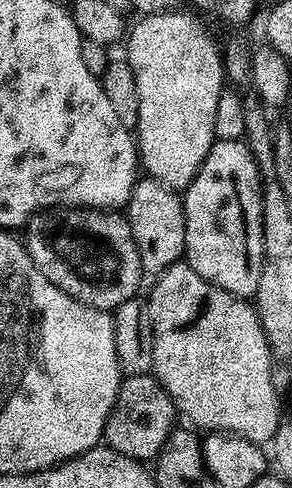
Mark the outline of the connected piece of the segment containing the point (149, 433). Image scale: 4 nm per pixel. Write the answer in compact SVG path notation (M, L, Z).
M155 375L124 376L120 381L118 398L110 410L110 418L104 427L103 443L141 462L155 461L168 435L177 427L178 413L176 404L166 394Z

